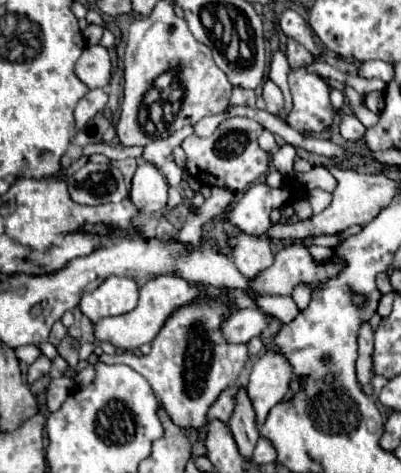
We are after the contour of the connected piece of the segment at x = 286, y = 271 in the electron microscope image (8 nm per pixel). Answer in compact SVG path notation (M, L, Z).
M289 245L275 255L271 269L263 271L257 279L251 279L251 287L269 295L291 295L297 283L309 283L311 287L319 285L323 277L331 277L335 265L315 263L303 245Z

